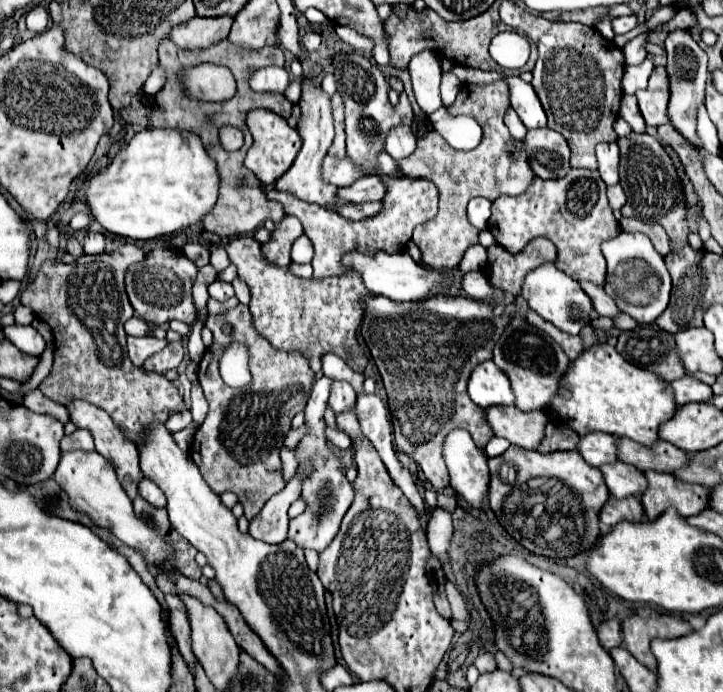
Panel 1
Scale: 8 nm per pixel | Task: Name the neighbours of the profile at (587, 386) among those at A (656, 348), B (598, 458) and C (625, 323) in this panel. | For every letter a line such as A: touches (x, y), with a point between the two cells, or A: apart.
A: touches (639, 366)
B: touches (598, 430)
C: apart

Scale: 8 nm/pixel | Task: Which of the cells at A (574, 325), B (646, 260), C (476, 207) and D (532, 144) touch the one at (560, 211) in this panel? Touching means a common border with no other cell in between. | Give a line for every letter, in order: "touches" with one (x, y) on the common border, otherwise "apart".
A: touches (566, 272)
B: touches (604, 256)
C: touches (490, 214)
D: touches (557, 178)

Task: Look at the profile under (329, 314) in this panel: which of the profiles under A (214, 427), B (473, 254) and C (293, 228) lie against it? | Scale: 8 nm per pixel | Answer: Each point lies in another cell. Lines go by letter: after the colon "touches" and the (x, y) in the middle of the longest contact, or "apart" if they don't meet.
A: touches (273, 346)
B: apart
C: touches (269, 260)

